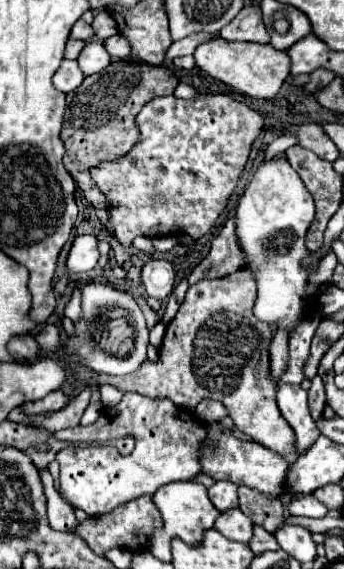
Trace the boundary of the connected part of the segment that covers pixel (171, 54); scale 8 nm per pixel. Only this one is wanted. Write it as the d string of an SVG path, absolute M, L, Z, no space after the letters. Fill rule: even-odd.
M192 34L184 40L178 40L178 42L172 42L172 46L168 48L166 52L166 60L174 60L176 56L188 56L188 54L194 54L194 50L198 48L198 44L204 44L208 40L212 40L214 36L204 36L202 34Z

